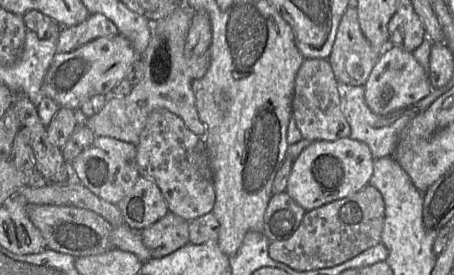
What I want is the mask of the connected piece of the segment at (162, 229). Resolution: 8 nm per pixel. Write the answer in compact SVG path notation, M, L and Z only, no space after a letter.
M173 213L141 231L152 259L160 259L189 244L189 222Z

